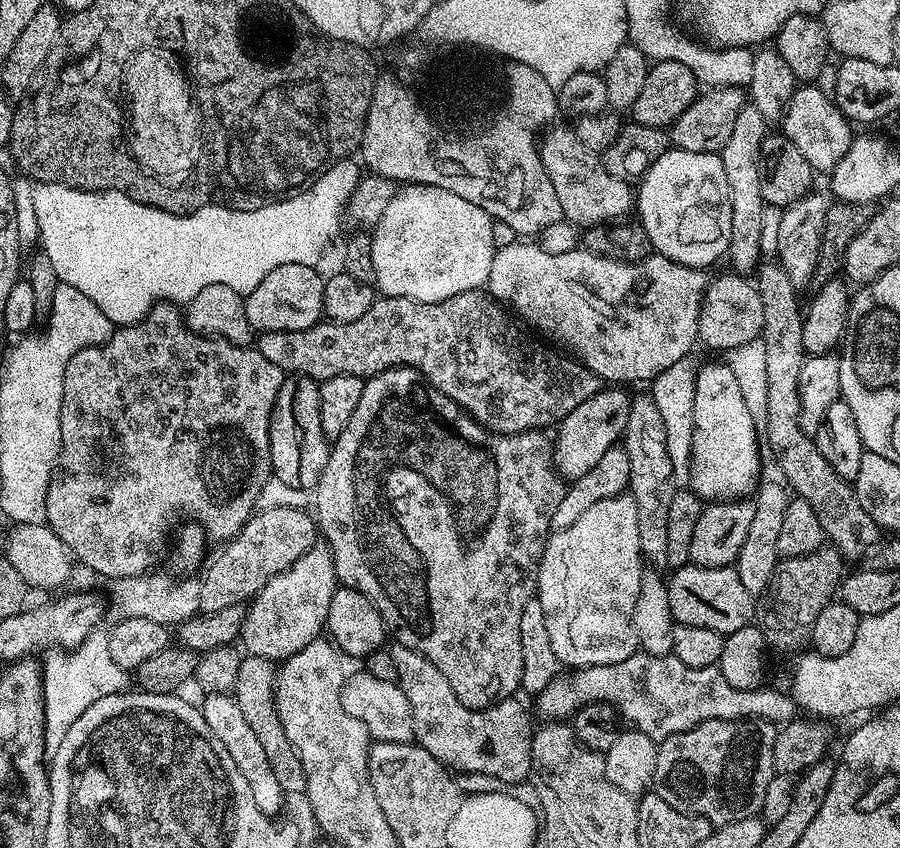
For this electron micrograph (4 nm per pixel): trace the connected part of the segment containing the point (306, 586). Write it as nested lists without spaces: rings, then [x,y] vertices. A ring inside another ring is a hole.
[[[317,542],[312,545],[310,550],[306,550],[306,554],[302,554],[302,558],[298,558],[298,562],[294,562],[284,572],[271,576],[266,582],[266,586],[262,586],[260,593],[252,597],[247,605],[245,620],[242,622],[238,639],[243,651],[250,656],[264,656],[273,662],[280,662],[293,656],[295,652],[304,648],[311,640],[317,639],[325,631],[330,598],[334,598],[337,587],[338,581],[332,551],[327,544]]]

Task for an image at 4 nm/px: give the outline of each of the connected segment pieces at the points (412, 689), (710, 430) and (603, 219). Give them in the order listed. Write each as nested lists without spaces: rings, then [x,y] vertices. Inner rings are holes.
[[[393,643],[390,651],[398,669],[400,689],[406,694],[406,702],[410,702],[415,743],[430,750],[438,762],[456,774],[477,772],[480,776],[493,776],[504,784],[516,784],[531,777],[534,724],[528,721],[528,712],[519,704],[519,699],[503,700],[483,710],[467,708],[458,702],[438,666],[418,654],[418,650]]]
[[[725,362],[701,363],[696,370],[694,390],[691,491],[705,502],[751,497],[761,479],[756,431],[757,422],[746,406],[746,398],[742,398],[742,386],[738,386],[730,366]]]
[[[571,127],[551,128],[543,133],[545,136],[542,136],[538,147],[542,166],[554,186],[554,194],[558,194],[563,219],[577,226],[591,226],[607,225],[627,217],[624,215],[634,208],[634,192],[628,189],[631,188],[629,181],[611,176],[604,168],[603,159],[597,153],[586,150]]]

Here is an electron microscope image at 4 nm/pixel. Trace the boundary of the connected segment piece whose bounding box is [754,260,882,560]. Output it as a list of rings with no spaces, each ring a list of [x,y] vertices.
[[[763,261],[754,276],[756,289],[762,301],[763,330],[760,345],[765,348],[766,378],[768,382],[767,422],[764,431],[770,445],[774,446],[778,464],[785,483],[799,498],[809,502],[821,523],[827,541],[845,559],[865,557],[868,549],[878,543],[881,529],[858,502],[853,485],[831,469],[822,457],[815,441],[800,425],[800,395],[798,375],[806,359],[802,346],[803,311],[798,304],[798,290],[777,261]]]

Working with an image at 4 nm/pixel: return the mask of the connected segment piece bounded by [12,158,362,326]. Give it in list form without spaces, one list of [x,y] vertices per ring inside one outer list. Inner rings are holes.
[[[345,158],[329,164],[319,176],[315,177],[307,186],[299,189],[295,194],[289,194],[275,202],[265,202],[261,208],[255,208],[249,212],[240,212],[237,208],[228,208],[218,204],[209,204],[207,207],[199,208],[196,212],[190,212],[187,216],[176,216],[172,212],[164,212],[160,208],[151,208],[149,204],[138,202],[121,192],[84,192],[80,188],[71,188],[65,184],[36,184],[27,178],[20,178],[13,183],[14,190],[14,222],[18,226],[18,238],[21,245],[28,246],[40,236],[40,244],[44,247],[42,256],[50,260],[54,266],[54,273],[57,275],[59,283],[72,286],[74,290],[80,290],[110,318],[113,326],[123,326],[125,324],[136,324],[148,313],[154,302],[171,302],[177,306],[187,305],[188,301],[193,300],[206,286],[230,286],[230,290],[247,294],[270,274],[278,266],[287,264],[311,264],[319,265],[320,255],[328,248],[328,243],[336,236],[336,231],[340,228],[340,219],[343,221],[346,216],[348,199],[350,194],[354,194],[354,186],[361,178],[362,168],[359,163],[355,164],[355,159]]]

